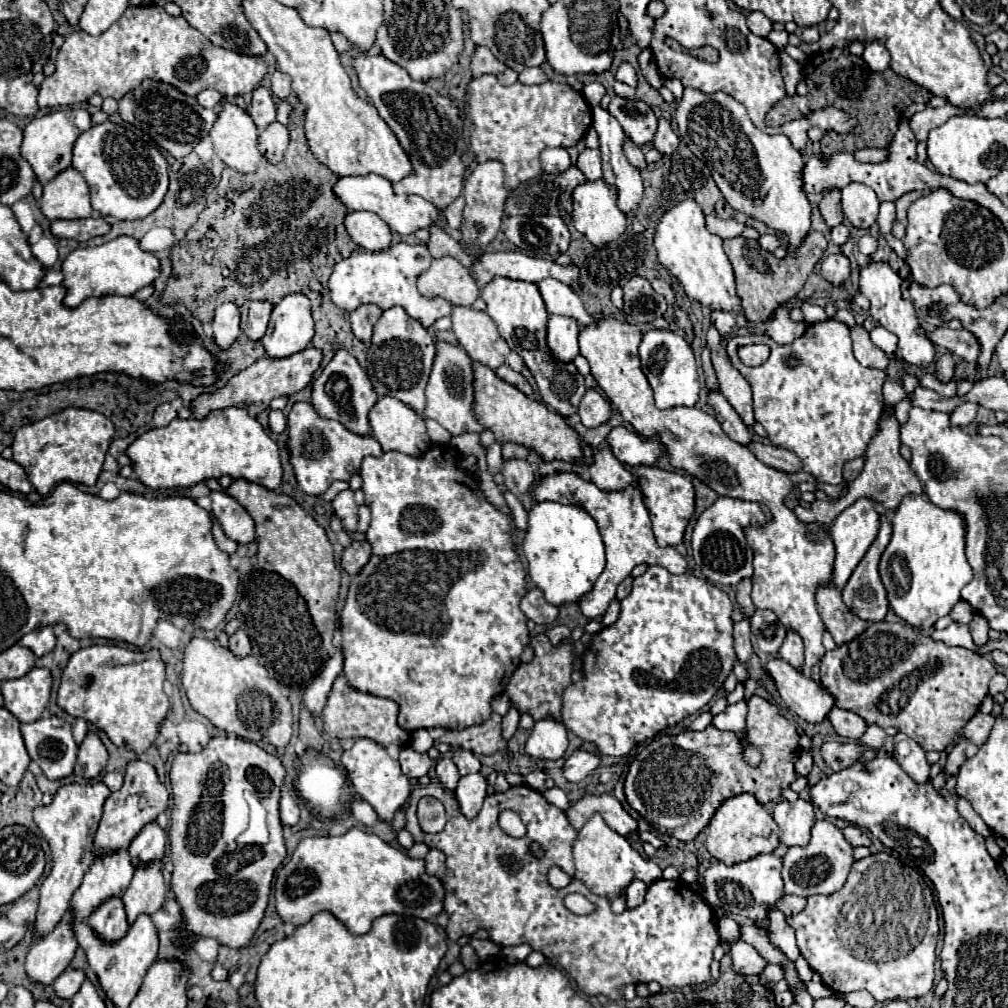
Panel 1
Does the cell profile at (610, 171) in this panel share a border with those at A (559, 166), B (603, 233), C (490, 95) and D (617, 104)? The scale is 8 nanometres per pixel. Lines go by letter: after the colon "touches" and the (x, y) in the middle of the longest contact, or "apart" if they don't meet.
A: apart
B: touches (617, 194)
C: touches (591, 116)
D: touches (618, 122)

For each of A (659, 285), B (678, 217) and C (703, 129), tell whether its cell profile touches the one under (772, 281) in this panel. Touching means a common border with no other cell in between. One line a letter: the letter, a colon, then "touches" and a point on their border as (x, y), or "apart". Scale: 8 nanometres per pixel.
A: apart
B: touches (733, 274)
C: touches (802, 242)

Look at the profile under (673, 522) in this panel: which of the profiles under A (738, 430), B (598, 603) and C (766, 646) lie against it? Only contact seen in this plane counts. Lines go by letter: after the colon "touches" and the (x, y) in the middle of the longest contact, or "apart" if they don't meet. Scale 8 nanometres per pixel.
A: apart
B: touches (650, 518)
C: apart

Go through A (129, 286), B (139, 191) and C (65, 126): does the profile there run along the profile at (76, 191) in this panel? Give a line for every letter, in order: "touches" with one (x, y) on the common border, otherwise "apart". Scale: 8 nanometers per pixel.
A: apart
B: touches (87, 185)
C: touches (56, 175)

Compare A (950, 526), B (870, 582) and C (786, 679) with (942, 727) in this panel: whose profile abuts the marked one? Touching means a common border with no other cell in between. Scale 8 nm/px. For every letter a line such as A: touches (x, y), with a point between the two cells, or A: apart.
A: touches (914, 626)
B: touches (876, 621)
C: touches (828, 692)

